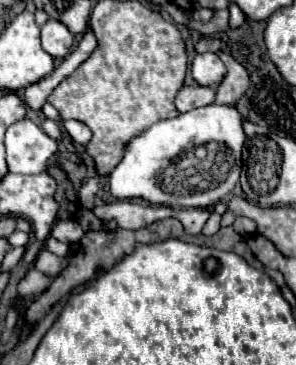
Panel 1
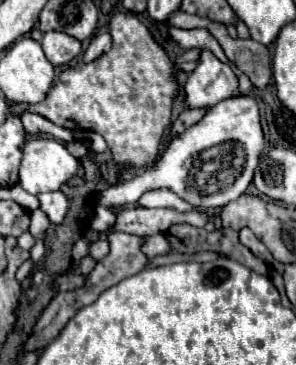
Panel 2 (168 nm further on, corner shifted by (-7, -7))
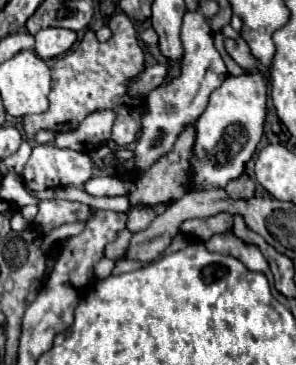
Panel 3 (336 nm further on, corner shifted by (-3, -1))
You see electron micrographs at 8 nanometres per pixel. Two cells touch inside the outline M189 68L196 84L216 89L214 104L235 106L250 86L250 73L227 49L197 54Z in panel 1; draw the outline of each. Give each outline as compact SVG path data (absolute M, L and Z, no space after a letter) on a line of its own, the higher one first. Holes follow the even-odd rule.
M227 49L218 52L218 56L225 64L227 73L216 88L214 104L235 106L250 86L250 73L243 62L235 59Z
M211 52L195 55L189 68L196 84L214 89L219 87L227 73L226 66L218 53Z

